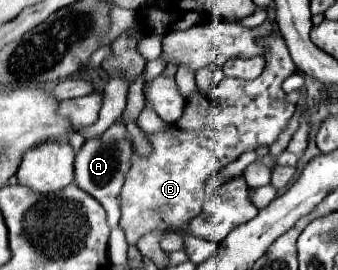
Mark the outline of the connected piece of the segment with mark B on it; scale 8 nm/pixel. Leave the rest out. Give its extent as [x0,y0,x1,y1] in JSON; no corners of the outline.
[119,31,295,245]

